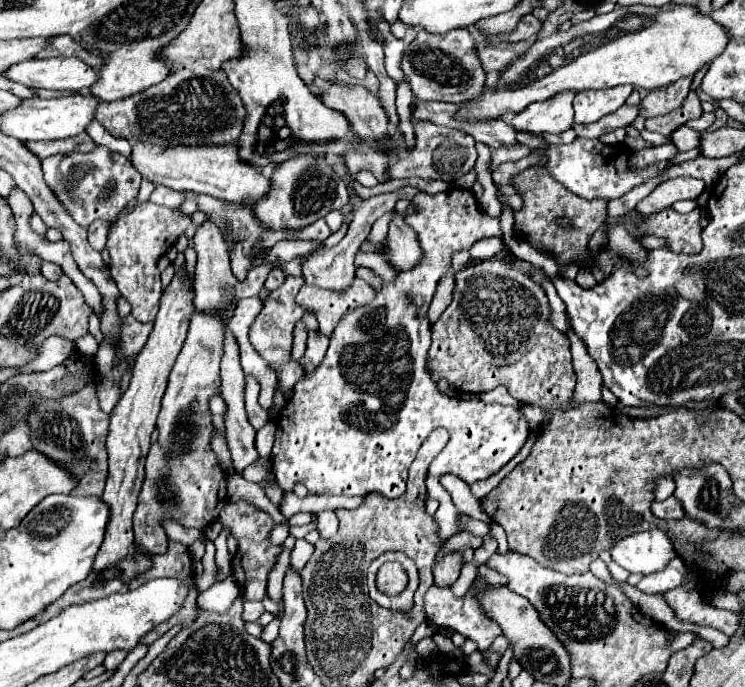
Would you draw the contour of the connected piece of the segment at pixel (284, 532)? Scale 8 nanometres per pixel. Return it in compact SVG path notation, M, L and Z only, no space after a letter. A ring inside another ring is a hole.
M276 525L270 532L269 542L273 545L280 545L289 534L289 525Z

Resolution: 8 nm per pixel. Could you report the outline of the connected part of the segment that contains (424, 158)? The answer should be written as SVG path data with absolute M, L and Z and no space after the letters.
M418 121L414 129L416 129L416 147L410 153L410 157L399 159L389 168L388 174L392 179L418 177L456 181L458 177L466 175L474 167L478 153L476 153L476 141L472 135L460 129L446 129L428 121Z

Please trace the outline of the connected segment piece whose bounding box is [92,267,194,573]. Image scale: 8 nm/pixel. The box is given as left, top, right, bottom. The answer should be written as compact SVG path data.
M186 267L176 271L170 287L164 291L158 317L154 321L154 329L144 345L144 349L136 357L134 373L128 391L122 395L120 403L110 415L110 433L108 433L108 481L102 495L102 501L110 507L110 519L106 525L106 535L102 541L102 547L96 555L96 561L92 565L94 573L104 573L108 567L116 567L120 561L130 555L130 549L134 545L134 533L132 533L132 515L136 511L138 493L144 481L144 459L150 449L150 435L154 431L154 423L160 411L160 399L164 395L168 375L172 371L172 365L184 345L190 315L194 313L194 291L190 289L192 281L186 273Z

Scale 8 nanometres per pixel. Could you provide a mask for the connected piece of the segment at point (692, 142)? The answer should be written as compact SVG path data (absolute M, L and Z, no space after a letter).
M682 125L680 129L676 129L670 137L674 141L674 145L678 147L678 151L685 152L699 146L700 133L686 125Z

